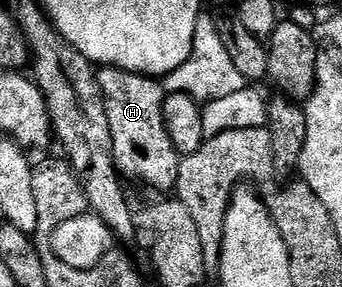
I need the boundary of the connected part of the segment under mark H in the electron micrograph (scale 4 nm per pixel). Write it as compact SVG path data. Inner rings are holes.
M105 66L98 71L99 87L109 116L109 132L113 136L115 169L124 179L140 182L151 190L174 191L181 155L173 148L163 119L162 85L154 77Z

